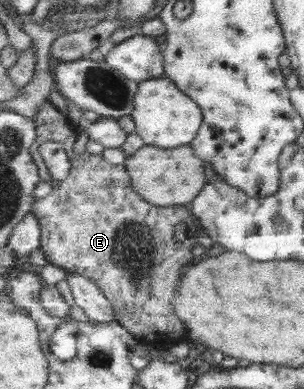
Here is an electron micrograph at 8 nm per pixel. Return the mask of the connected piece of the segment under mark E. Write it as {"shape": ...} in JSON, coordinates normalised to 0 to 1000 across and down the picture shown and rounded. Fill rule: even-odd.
{"shape":[[[155,260],[155,265],[132,278],[132,285],[125,285],[125,293],[118,293],[112,303],[122,321],[122,360],[112,370],[105,370],[102,391],[115,406],[115,416],[128,424],[128,442],[141,458],[141,465],[164,465],[171,470],[171,494],[158,504],[125,512],[109,530],[105,542],[105,548],[132,566],[138,581],[141,607],[135,609],[135,635],[151,650],[151,666],[158,666],[161,679],[204,686],[204,692],[211,692],[211,697],[217,697],[224,704],[263,702],[263,707],[283,707],[283,715],[296,712],[296,717],[303,717],[303,722],[309,722],[332,740],[332,748],[349,758],[349,766],[368,776],[382,823],[411,846],[421,846],[421,853],[444,861],[457,877],[470,877],[480,884],[500,884],[510,895],[546,892],[556,897],[566,892],[566,887],[572,887],[572,882],[586,882],[586,877],[592,877],[592,871],[612,861],[612,841],[605,841],[599,820],[592,820],[589,810],[579,810],[579,799],[572,799],[572,769],[579,769],[579,733],[592,728],[592,712],[599,712],[599,686],[632,676],[632,666],[638,666],[638,630],[645,630],[645,607],[668,602],[668,578],[658,573],[655,560],[645,558],[638,548],[625,548],[625,553],[618,553],[612,527],[539,532],[516,530],[500,519],[480,517],[444,488],[431,450],[424,447],[414,424],[375,424],[372,419],[349,414],[336,393],[296,396],[289,391],[276,391],[273,396],[263,396],[263,401],[243,393],[243,368],[257,362],[257,324],[237,319],[224,298],[204,296],[204,290],[184,280],[184,272],[168,270],[164,262]],[[155,362],[207,368],[224,398],[230,401],[230,414],[237,416],[240,427],[234,429],[234,447],[211,465],[191,465],[171,455],[168,440],[161,437],[148,409],[135,396],[132,375]],[[592,573],[625,578],[625,584],[612,586],[618,612],[605,620],[579,620],[579,578],[592,578]],[[434,717],[454,717],[454,722],[461,722],[461,738],[441,738],[441,733],[434,733]],[[421,779],[434,779],[441,784],[441,799],[434,799],[431,810],[421,805],[421,799],[414,799],[414,784],[421,784]]]}

